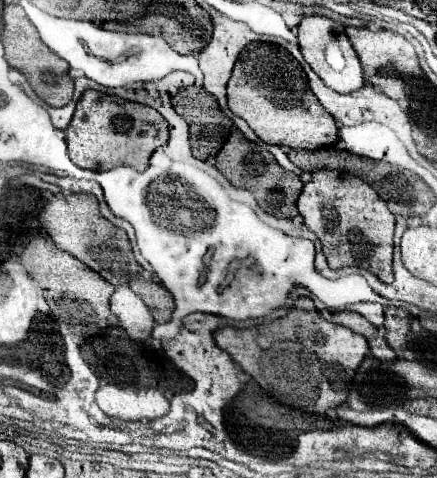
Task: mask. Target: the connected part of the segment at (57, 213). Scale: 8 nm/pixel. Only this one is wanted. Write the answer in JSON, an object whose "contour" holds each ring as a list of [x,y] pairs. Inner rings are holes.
{"contour":[[[62,194],[54,196],[40,214],[42,228],[50,234],[52,242],[96,270],[104,280],[114,286],[128,284],[138,272],[140,264],[132,254],[132,246],[122,228],[116,228],[112,222],[100,216],[98,200],[90,194]]]}

